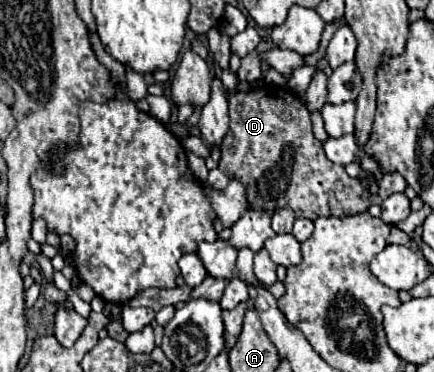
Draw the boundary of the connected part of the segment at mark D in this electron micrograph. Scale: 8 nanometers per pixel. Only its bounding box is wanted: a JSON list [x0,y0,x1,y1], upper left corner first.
[219,85,371,221]

